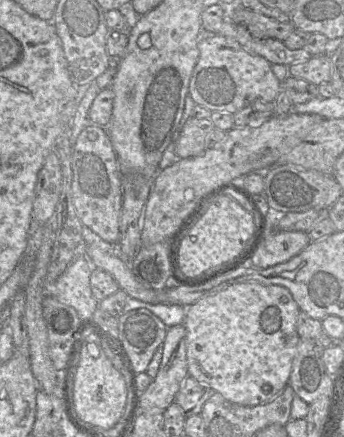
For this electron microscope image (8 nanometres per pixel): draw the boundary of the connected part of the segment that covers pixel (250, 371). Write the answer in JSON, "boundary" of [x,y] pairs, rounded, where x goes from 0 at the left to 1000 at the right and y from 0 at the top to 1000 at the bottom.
{"boundary":[[[689,648],[538,705],[547,860],[712,931],[776,922],[828,888],[872,776],[863,730],[875,712],[834,659]]]}

